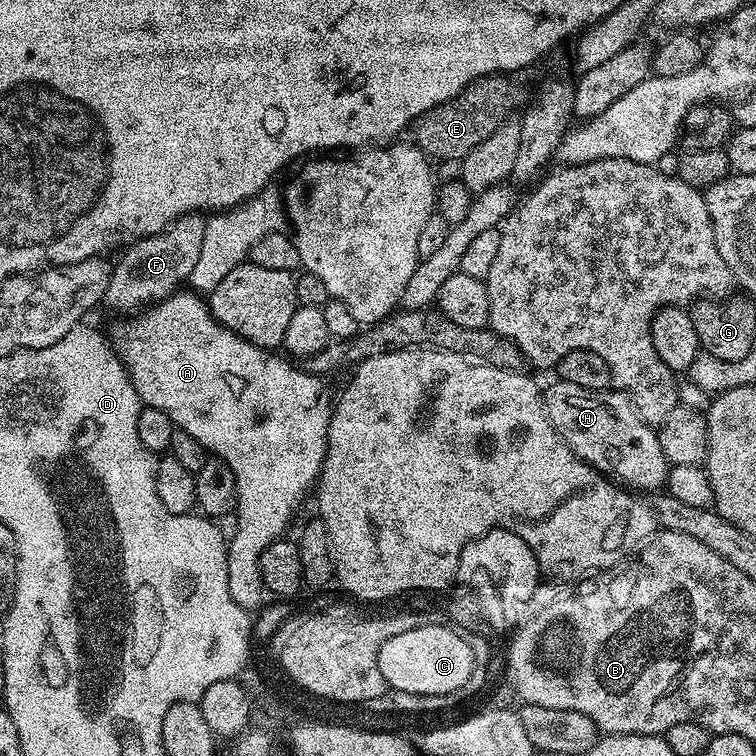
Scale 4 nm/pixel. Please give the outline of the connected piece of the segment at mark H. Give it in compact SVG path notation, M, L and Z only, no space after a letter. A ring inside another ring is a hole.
M557 379L555 383L543 389L544 405L554 430L558 430L566 446L574 450L579 460L584 460L597 472L607 473L632 490L660 490L667 485L670 465L662 452L657 429L636 413L636 407L623 392L582 390L582 386L574 386L574 382L562 379Z

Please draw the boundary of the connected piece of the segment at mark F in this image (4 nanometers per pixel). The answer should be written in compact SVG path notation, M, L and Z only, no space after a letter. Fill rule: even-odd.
M200 214L179 216L158 234L147 236L123 249L120 261L112 264L112 277L103 298L116 312L132 314L160 303L191 277L198 254L202 251L202 234L206 234L205 217Z

